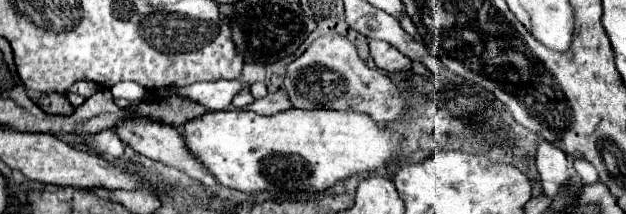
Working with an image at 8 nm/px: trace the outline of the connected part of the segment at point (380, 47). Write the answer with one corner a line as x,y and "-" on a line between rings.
370,40
370,56
374,58
378,68
388,70
388,72
410,70
410,66
412,66
412,60
408,56
404,56
390,44
384,44
382,40

